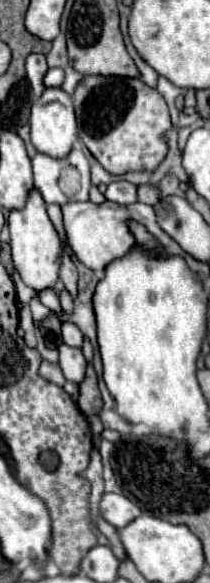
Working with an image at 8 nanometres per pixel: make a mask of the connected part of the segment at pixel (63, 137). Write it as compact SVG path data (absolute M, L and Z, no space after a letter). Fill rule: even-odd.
M46 89L42 97L32 105L32 115L30 115L30 135L32 135L32 145L36 147L38 153L46 153L50 157L66 157L72 149L72 145L78 139L78 127L76 127L76 117L74 117L74 107L72 107L72 97L64 93L62 89Z

